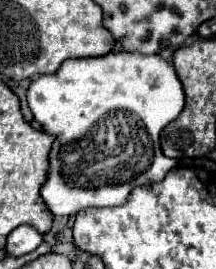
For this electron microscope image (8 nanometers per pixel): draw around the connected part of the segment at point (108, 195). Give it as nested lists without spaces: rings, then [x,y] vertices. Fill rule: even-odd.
[[[110,52],[104,58],[72,58],[68,62],[64,62],[64,66],[60,66],[60,70],[56,74],[48,74],[48,76],[40,76],[38,80],[34,80],[28,88],[28,108],[34,114],[34,120],[42,124],[42,130],[56,136],[56,144],[50,150],[50,168],[48,168],[48,178],[40,190],[46,206],[50,208],[50,212],[56,218],[62,216],[74,216],[84,208],[90,206],[120,206],[128,200],[128,194],[136,188],[136,186],[150,186],[152,182],[160,182],[160,178],[164,178],[164,174],[168,174],[168,170],[172,170],[178,162],[174,158],[164,156],[164,152],[160,150],[160,132],[164,130],[166,124],[170,124],[184,108],[184,90],[182,84],[176,76],[176,70],[170,62],[166,62],[164,58],[160,58],[158,54],[152,56],[144,56],[144,54],[128,54],[128,52]]]

